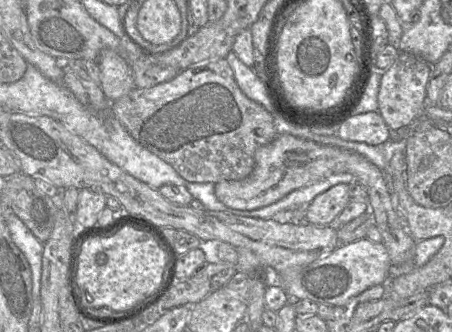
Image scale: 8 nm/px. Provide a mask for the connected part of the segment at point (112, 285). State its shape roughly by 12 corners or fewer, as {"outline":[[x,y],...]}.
{"outline":[[124,226],[86,240],[85,308],[124,311],[162,284],[168,256]]}

